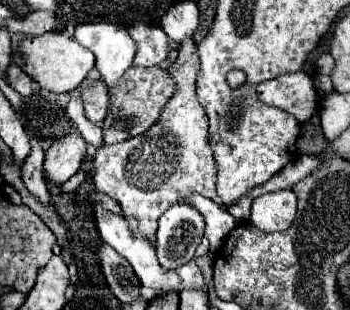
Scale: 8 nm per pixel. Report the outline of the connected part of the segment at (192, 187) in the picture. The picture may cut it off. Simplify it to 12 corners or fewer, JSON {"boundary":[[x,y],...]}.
{"boundary":[[186,39],[176,93],[138,137],[100,147],[96,191],[152,247],[158,217],[200,193],[216,163]]}

